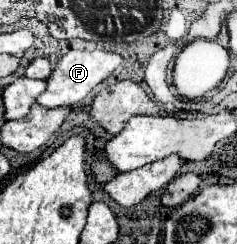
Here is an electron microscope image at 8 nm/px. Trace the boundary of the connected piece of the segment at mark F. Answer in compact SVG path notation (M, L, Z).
M70 50L64 54L54 72L48 76L48 88L42 96L38 96L38 104L46 108L58 108L58 106L76 106L82 102L100 82L104 82L120 64L124 58L116 52L108 50Z

